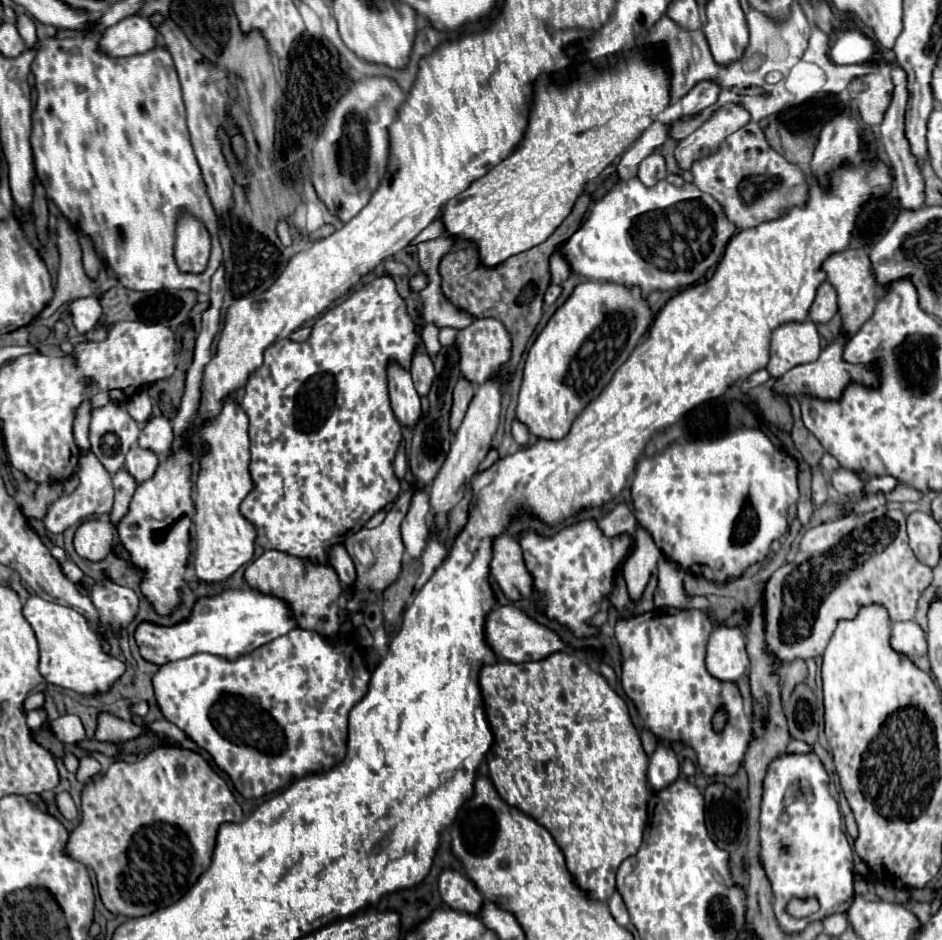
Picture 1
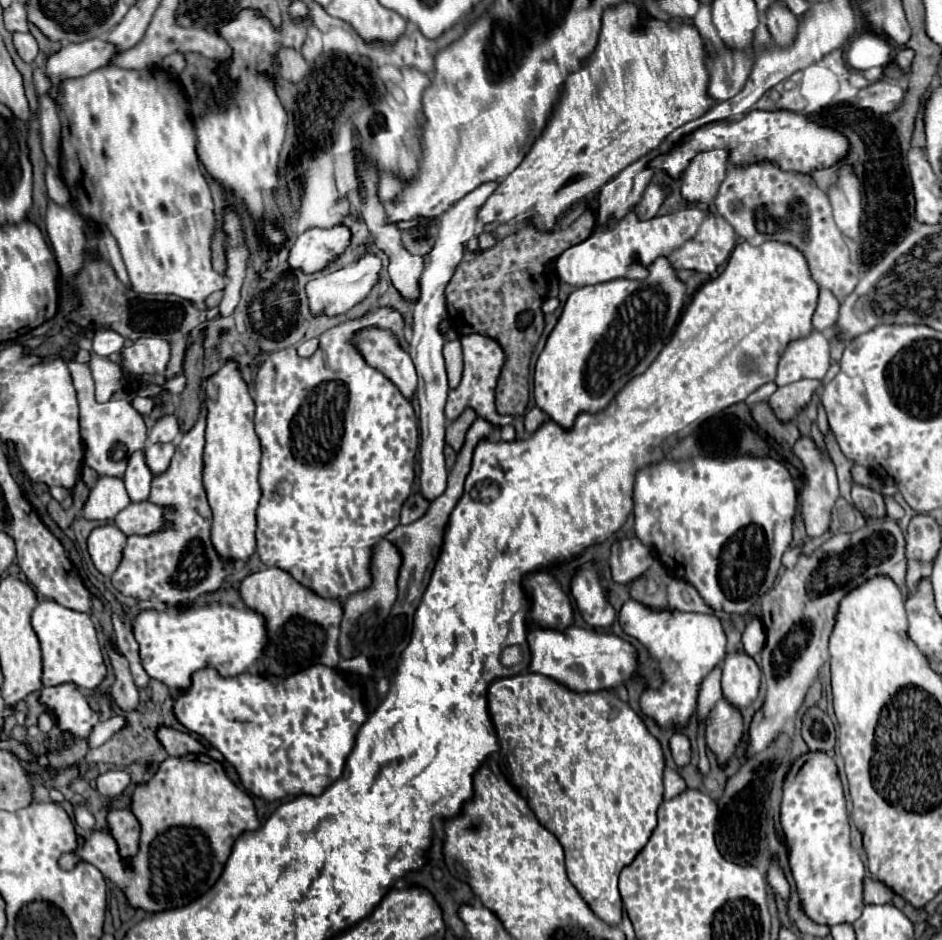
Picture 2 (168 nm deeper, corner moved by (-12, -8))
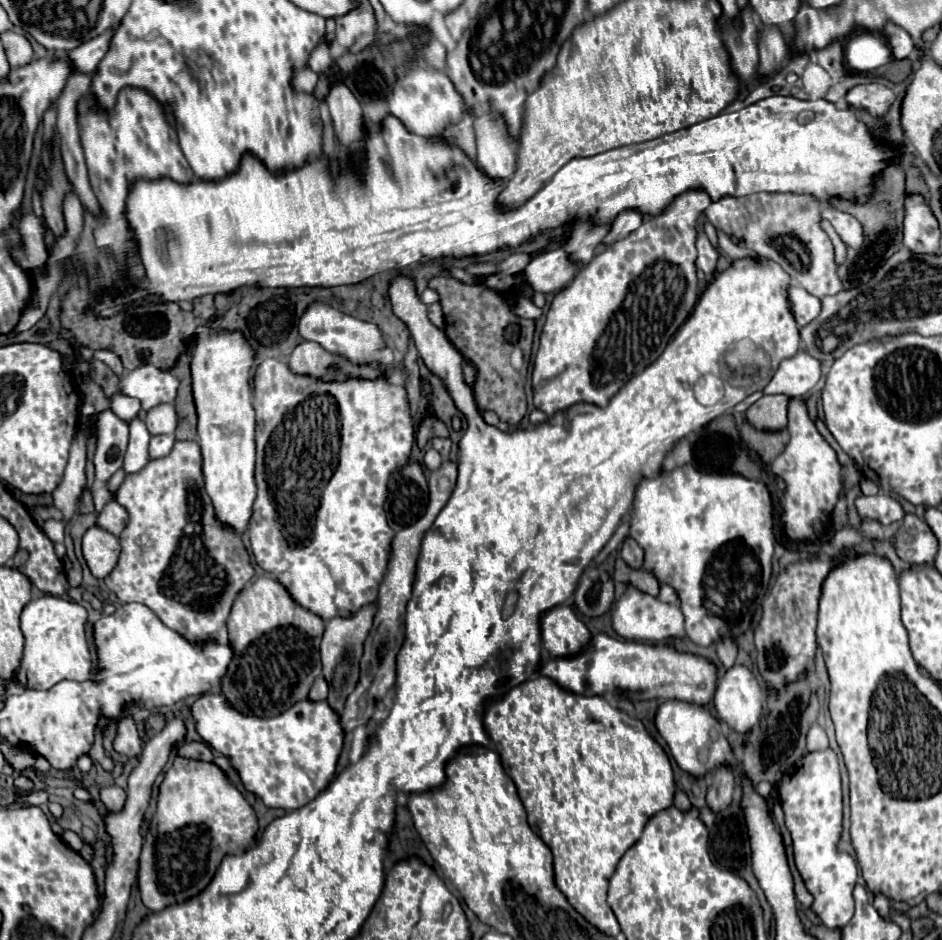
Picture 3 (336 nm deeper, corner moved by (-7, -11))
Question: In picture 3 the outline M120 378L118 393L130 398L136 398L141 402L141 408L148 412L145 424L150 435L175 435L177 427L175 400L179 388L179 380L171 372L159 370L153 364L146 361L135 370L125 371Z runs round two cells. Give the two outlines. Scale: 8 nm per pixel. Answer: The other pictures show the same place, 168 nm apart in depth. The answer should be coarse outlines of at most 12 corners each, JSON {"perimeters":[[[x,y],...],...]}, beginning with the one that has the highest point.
{"perimeters":[[[144,361],[125,371],[118,393],[143,410],[175,403],[179,380]],[[175,403],[159,404],[147,412],[151,436],[175,435]]]}

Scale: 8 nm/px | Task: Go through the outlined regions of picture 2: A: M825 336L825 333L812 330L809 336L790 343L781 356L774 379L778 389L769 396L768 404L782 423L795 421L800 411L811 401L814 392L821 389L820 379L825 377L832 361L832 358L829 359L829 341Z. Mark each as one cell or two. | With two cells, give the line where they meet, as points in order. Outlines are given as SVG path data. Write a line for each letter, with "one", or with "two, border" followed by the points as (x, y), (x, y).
A: two, border (819, 380), (803, 378), (778, 387)

